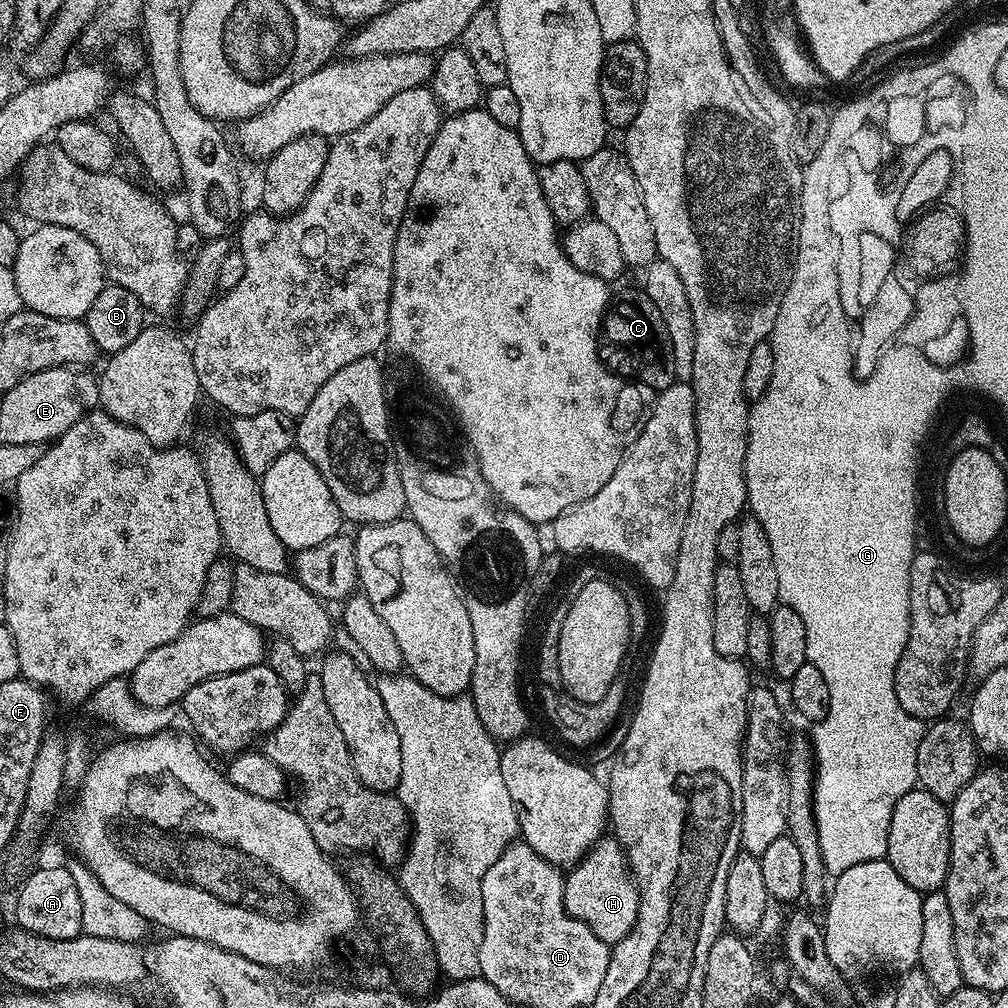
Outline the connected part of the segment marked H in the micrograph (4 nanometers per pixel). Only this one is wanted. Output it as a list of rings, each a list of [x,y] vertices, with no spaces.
[[[602,838],[565,875],[564,908],[574,918],[585,920],[609,946],[622,942],[636,925],[640,890],[626,863],[624,847],[615,838]]]

